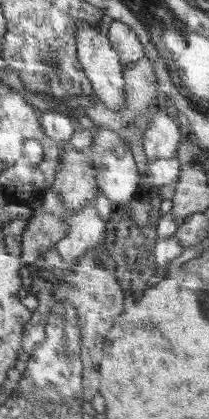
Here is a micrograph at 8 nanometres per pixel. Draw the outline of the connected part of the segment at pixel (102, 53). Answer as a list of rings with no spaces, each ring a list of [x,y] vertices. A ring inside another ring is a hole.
[[[86,22],[80,24],[77,39],[79,64],[83,68],[84,75],[91,82],[93,96],[96,98],[98,107],[105,108],[112,113],[122,113],[126,104],[124,78],[122,78],[122,68],[120,68],[121,58],[118,58],[118,51],[112,46],[111,39],[102,36],[94,24]]]

